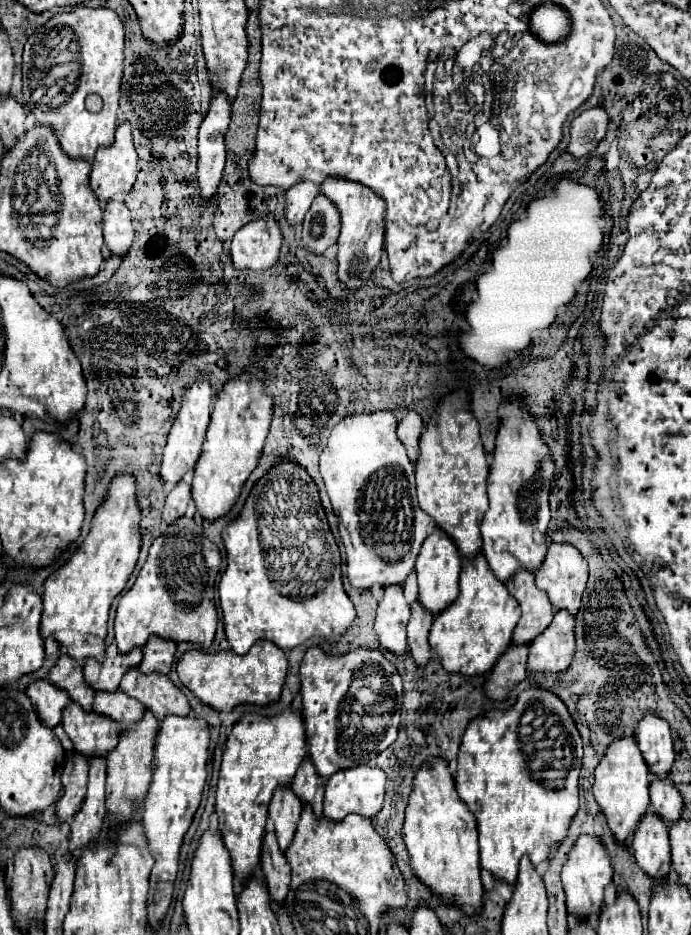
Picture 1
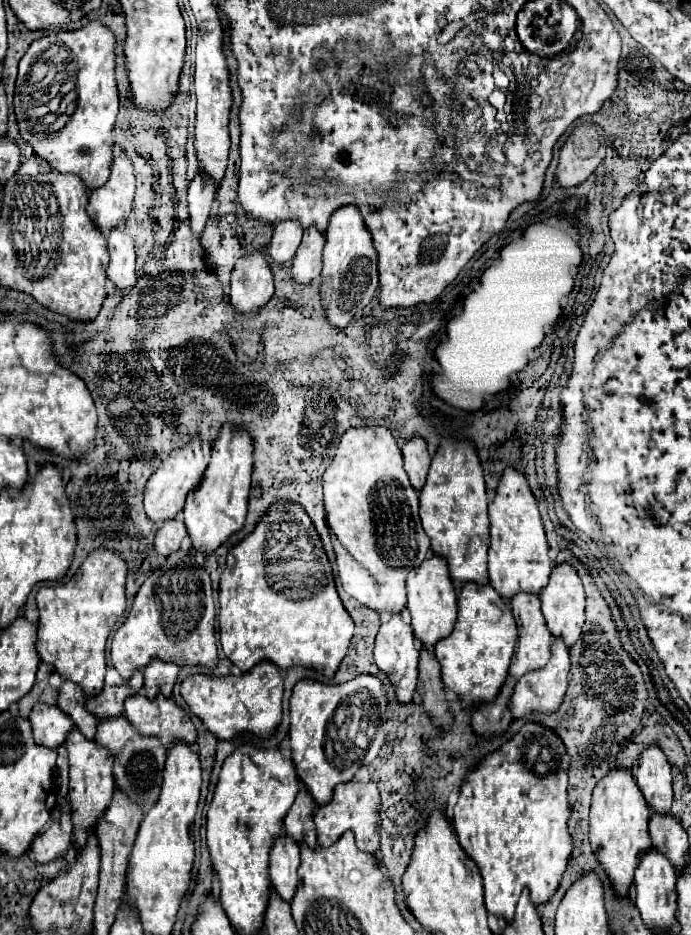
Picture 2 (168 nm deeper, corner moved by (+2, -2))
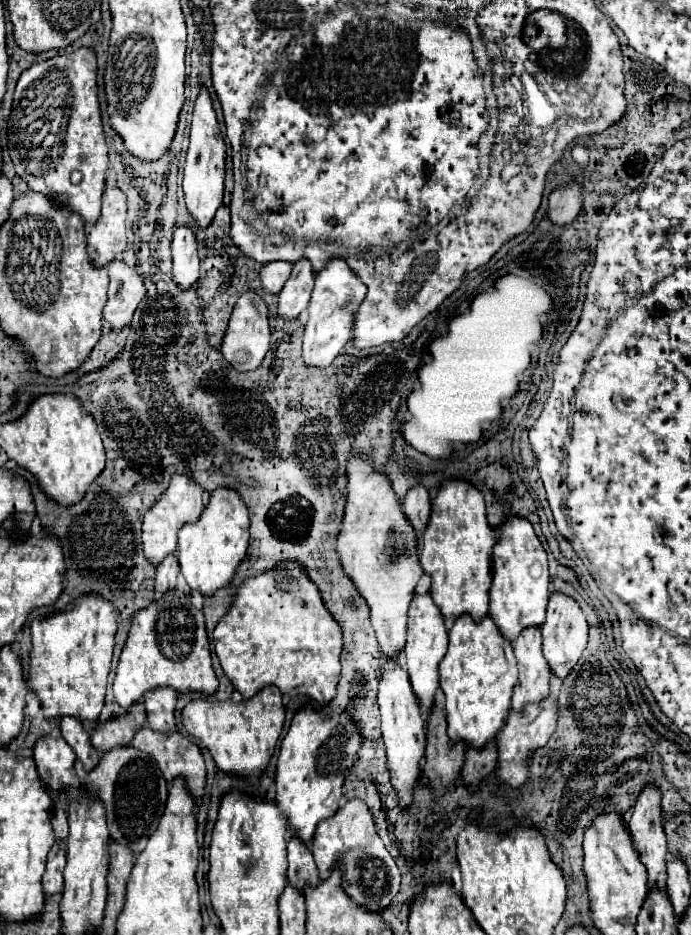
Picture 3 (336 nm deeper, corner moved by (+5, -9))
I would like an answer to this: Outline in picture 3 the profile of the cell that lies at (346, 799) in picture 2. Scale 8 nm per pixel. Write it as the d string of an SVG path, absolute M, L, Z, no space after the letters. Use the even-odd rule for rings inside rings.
M348 799L346 805L334 813L334 817L324 819L316 827L316 833L310 841L310 851L322 879L326 879L332 869L342 869L344 889L350 893L356 905L378 911L390 905L390 901L394 901L400 887L400 871L390 853L386 851L382 839L378 837L372 813L362 799Z

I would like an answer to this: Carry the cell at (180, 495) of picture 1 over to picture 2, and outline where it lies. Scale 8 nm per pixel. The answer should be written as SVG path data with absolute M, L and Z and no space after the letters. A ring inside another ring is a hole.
M177 516L175 520L165 522L159 528L157 536L155 536L155 552L157 552L157 556L167 558L171 552L177 552L181 548L181 542L183 542L185 536L187 536L187 530L185 530L185 524L183 524L181 516Z

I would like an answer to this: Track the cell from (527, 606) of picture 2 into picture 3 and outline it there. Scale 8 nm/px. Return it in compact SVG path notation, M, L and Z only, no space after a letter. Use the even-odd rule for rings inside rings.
M538 627L524 629L512 647L520 671L512 693L512 707L522 709L526 703L538 703L548 695L550 667L542 653L542 635Z

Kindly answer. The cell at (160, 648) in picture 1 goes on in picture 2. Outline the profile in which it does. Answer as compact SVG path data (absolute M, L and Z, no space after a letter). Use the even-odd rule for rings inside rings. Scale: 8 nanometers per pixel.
M153 660L149 666L143 668L143 676L145 676L143 694L149 700L157 698L159 694L171 696L177 674L179 674L179 666L167 664L167 662L161 662L161 660Z

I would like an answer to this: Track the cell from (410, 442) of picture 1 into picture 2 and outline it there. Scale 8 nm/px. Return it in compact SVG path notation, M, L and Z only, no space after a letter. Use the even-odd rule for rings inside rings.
M413 438L407 440L401 448L403 452L403 460L405 460L405 472L409 476L411 486L415 486L417 492L421 492L421 488L425 486L425 478L431 466L431 456L427 452L425 440L423 438Z

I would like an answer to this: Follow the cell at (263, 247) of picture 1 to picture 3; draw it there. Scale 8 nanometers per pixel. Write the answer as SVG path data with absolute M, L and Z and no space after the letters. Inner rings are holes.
M248 289L240 295L240 299L234 305L224 341L222 341L222 355L226 357L226 361L238 369L238 371L252 371L256 369L264 355L270 349L270 327L268 327L268 305L264 303L262 295L258 295L254 289Z

